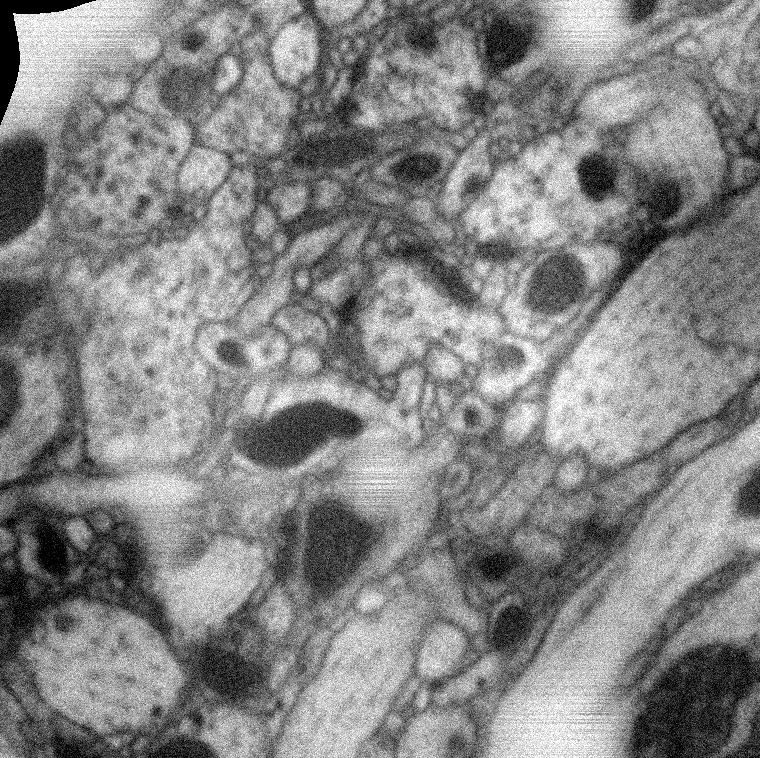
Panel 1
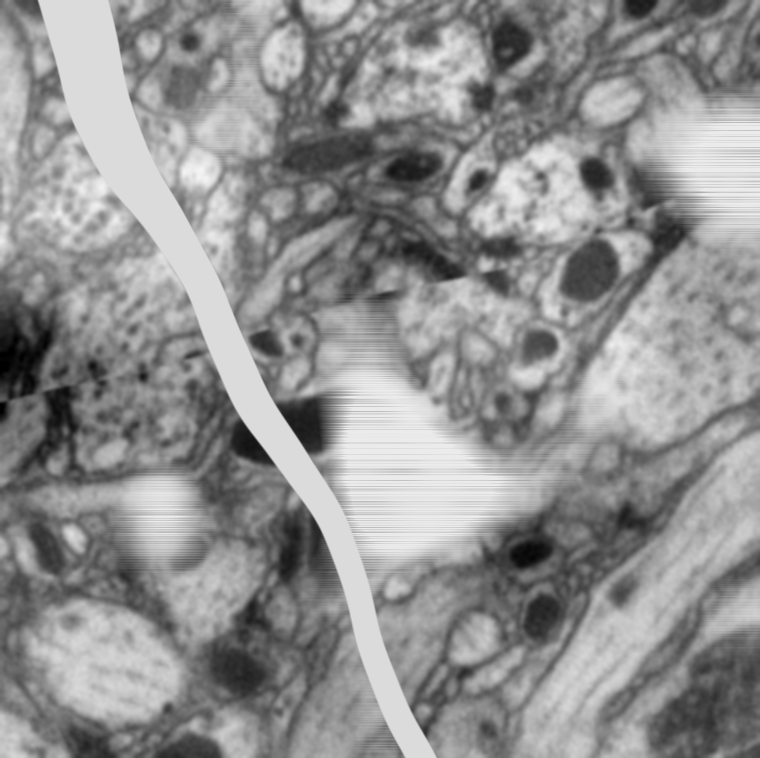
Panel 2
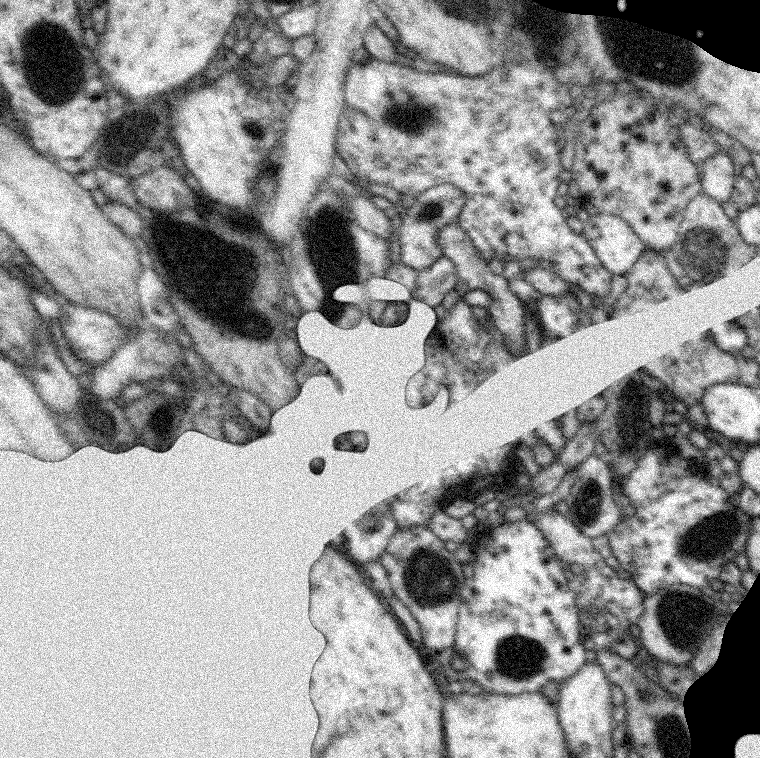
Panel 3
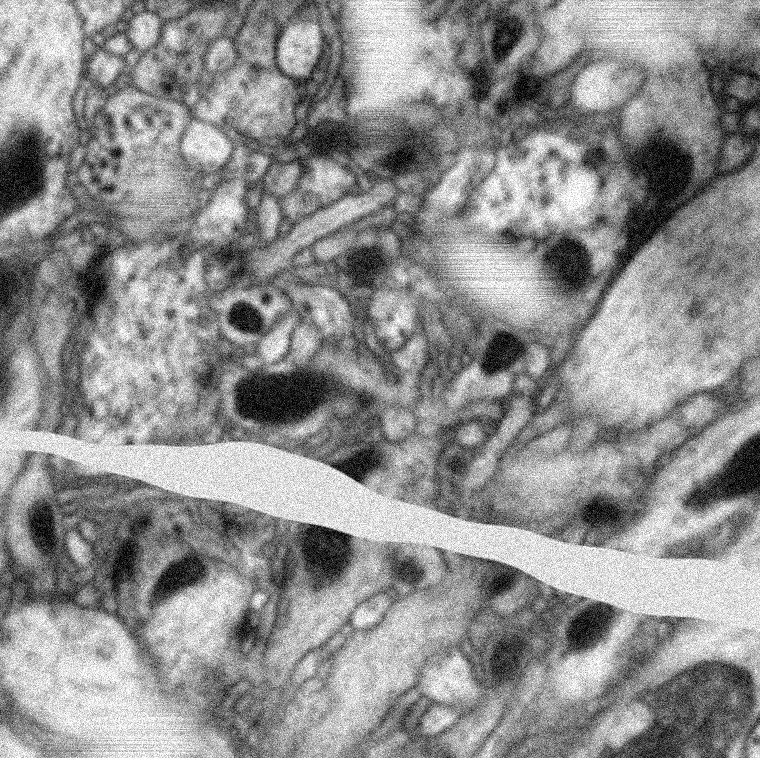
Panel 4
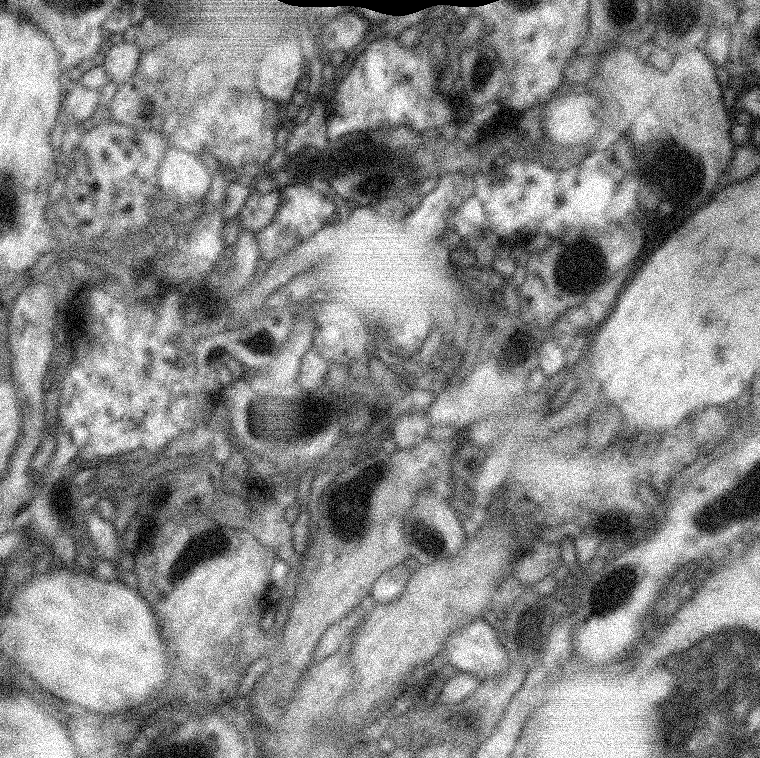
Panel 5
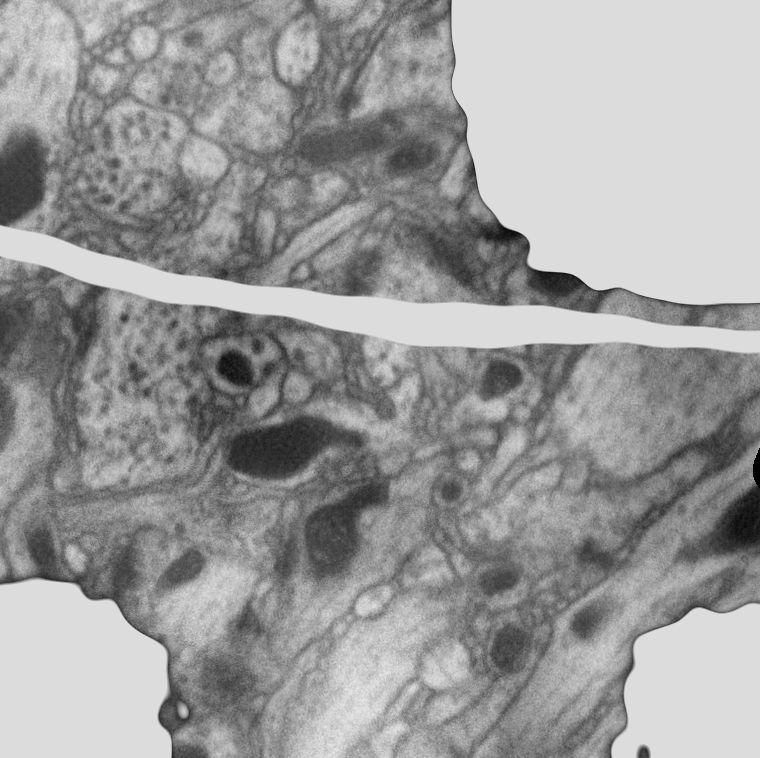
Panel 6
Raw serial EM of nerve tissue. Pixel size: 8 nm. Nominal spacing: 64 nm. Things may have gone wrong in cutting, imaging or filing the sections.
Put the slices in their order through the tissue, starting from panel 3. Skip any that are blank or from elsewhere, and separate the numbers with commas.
3, 1, 2, 6, 4, 5

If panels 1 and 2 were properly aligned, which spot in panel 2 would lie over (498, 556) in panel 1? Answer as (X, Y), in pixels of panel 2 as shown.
(528, 544)

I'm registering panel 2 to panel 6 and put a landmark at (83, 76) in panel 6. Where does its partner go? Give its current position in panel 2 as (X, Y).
(33, 107)

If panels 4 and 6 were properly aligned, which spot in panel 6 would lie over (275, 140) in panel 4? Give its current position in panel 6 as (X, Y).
(273, 152)

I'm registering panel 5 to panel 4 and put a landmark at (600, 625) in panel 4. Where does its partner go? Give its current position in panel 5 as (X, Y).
(623, 589)

